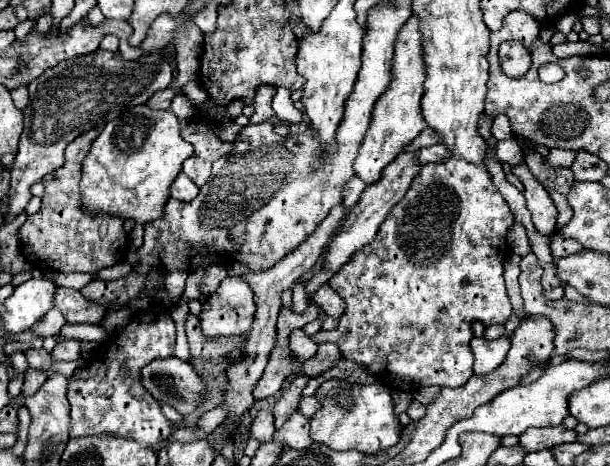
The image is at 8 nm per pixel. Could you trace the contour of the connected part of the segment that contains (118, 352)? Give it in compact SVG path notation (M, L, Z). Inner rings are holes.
M138 310L130 324L110 338L102 356L90 360L90 364L76 372L70 380L70 438L112 434L136 440L140 446L152 446L160 440L166 440L176 428L172 428L170 420L162 414L158 402L150 394L144 394L140 370L156 358L172 356L174 344L176 326L168 310Z

